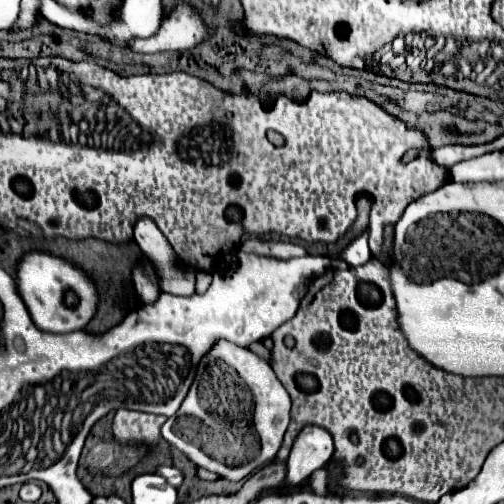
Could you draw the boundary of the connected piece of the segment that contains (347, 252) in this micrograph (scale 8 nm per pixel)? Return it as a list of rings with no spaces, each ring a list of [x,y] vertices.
[[[367,236],[355,238],[345,250],[343,250],[343,260],[347,264],[365,264],[371,260],[371,250],[367,246]]]

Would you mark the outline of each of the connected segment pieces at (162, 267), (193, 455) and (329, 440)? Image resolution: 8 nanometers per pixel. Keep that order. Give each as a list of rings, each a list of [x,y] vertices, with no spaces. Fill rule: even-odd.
[[[141,216],[135,224],[133,236],[139,248],[143,250],[143,254],[153,264],[157,264],[155,270],[159,272],[159,278],[163,278],[163,288],[161,288],[163,292],[169,292],[175,296],[195,294],[195,274],[181,268],[179,258],[175,256],[175,250],[171,248],[171,244],[167,242],[167,238],[161,234],[161,230],[151,218]]]
[[[221,340],[199,362],[195,382],[187,398],[183,400],[179,412],[161,426],[161,434],[199,468],[207,468],[221,478],[237,482],[253,474],[257,468],[263,468],[277,456],[289,424],[289,410],[289,394],[277,380],[271,364],[247,348],[239,348]],[[251,424],[259,436],[257,450],[245,448],[245,436],[251,434]],[[239,444],[243,448],[237,448]],[[209,446],[233,446],[235,450],[211,450]]]
[[[305,426],[287,458],[287,486],[297,486],[307,480],[317,468],[327,466],[333,456],[333,436],[321,426]]]

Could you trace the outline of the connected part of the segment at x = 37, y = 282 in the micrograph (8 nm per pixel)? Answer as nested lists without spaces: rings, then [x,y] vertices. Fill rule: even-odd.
[[[39,250],[25,254],[17,264],[15,282],[19,288],[19,296],[23,298],[35,326],[39,326],[45,332],[65,334],[73,330],[83,330],[97,312],[99,290],[95,280],[81,266],[61,256]],[[67,290],[69,290],[69,306],[65,302]]]

